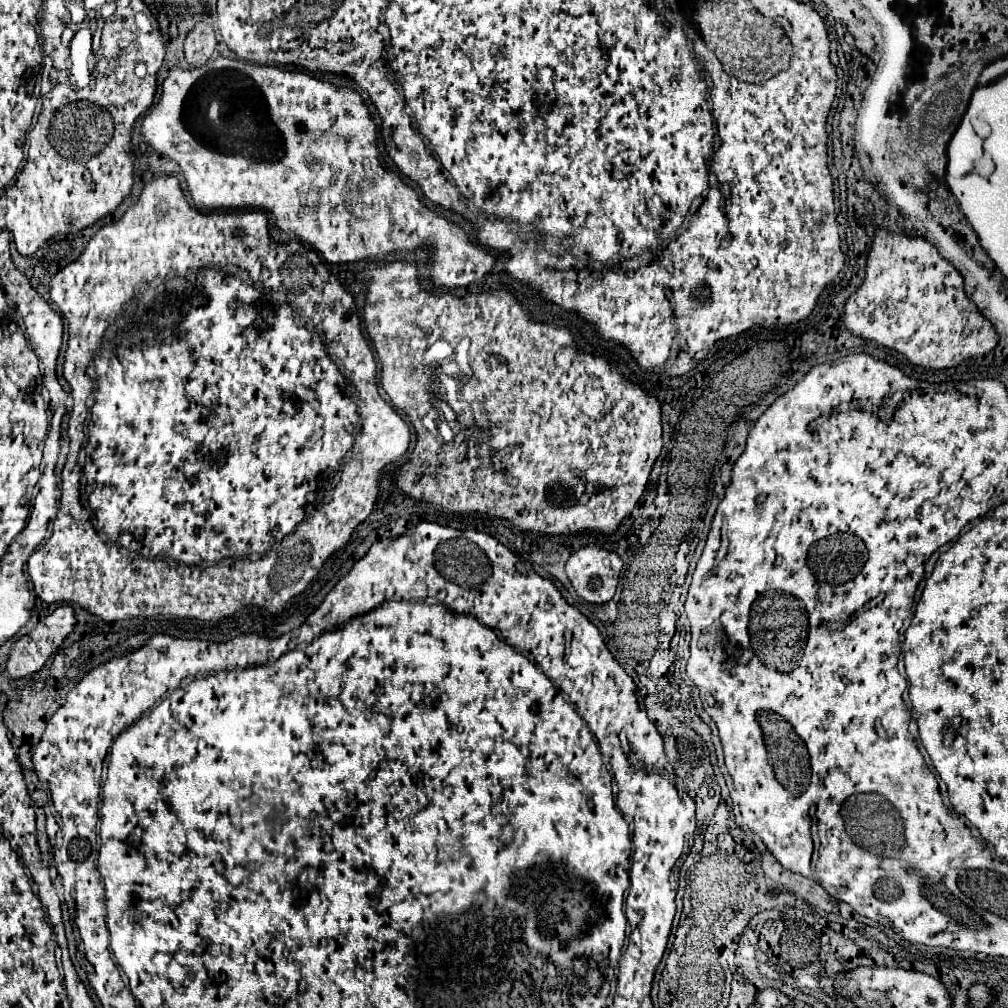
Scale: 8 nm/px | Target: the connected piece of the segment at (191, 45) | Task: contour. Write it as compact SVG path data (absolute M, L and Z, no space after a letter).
M206 21L196 23L196 27L188 33L184 43L186 61L192 67L202 67L212 57L214 49L216 49L216 37L214 37L212 25Z

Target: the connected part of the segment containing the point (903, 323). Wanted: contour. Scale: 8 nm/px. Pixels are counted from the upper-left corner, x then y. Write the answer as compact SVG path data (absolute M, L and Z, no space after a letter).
M876 229L872 247L866 257L864 281L846 299L840 323L852 335L876 341L882 347L890 347L904 355L910 363L928 369L956 367L964 359L986 355L998 345L998 333L994 325L966 295L960 271L952 263L948 263L926 239L908 237L906 233L890 233L888 229Z

